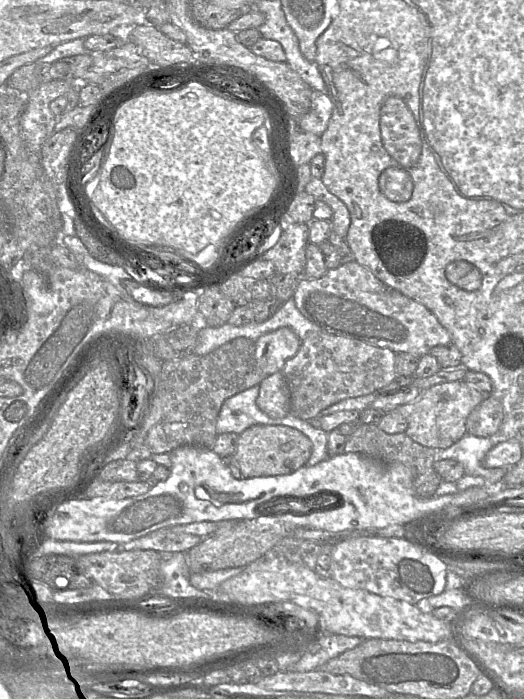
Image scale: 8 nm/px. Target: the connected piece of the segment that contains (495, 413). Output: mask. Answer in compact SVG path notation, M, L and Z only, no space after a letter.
M491 394L468 416L466 433L479 437L496 436L504 419L502 403Z

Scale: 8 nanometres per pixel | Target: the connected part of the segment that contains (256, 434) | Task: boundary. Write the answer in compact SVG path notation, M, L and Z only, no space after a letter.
M257 424L239 434L233 457L243 478L253 478L290 474L306 465L311 452L311 440L299 430L283 425Z

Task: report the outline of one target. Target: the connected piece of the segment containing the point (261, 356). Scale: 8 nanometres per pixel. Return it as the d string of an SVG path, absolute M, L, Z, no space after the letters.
M288 327L260 336L255 342L255 360L259 369L269 376L283 369L287 360L299 350L301 340Z

